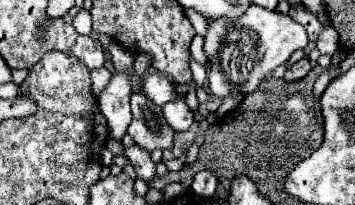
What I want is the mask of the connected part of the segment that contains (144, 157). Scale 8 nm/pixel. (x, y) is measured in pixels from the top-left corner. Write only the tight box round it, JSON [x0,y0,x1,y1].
[126,144,156,182]

